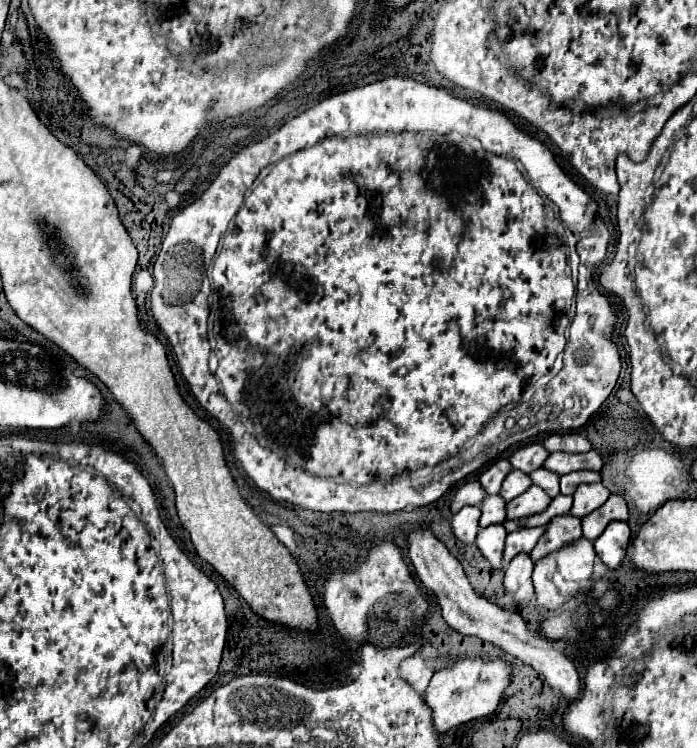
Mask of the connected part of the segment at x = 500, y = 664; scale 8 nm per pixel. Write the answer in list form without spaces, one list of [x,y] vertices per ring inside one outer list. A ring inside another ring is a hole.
[[[463,658],[457,660],[453,668],[443,668],[435,672],[429,682],[429,688],[425,690],[425,702],[433,710],[435,730],[447,732],[469,720],[493,714],[499,708],[507,686],[511,684],[511,670],[513,666],[501,658]]]

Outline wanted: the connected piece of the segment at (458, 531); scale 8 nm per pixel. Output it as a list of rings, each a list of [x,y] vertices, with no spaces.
[[[477,506],[461,508],[451,520],[453,534],[465,544],[473,544],[479,534],[479,516],[481,516],[481,508]]]

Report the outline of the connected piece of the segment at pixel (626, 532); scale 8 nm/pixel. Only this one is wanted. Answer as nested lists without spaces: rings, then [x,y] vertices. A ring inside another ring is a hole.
[[[613,522],[605,528],[605,532],[593,542],[597,556],[609,570],[617,570],[627,554],[627,546],[631,540],[631,530],[627,522]]]

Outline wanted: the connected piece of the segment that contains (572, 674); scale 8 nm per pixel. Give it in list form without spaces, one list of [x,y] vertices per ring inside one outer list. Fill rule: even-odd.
[[[429,530],[411,532],[407,540],[409,540],[409,558],[415,566],[415,574],[419,576],[423,586],[437,596],[439,606],[443,610],[443,618],[451,628],[455,628],[461,634],[477,636],[485,642],[491,642],[491,644],[499,646],[503,652],[531,664],[539,674],[545,676],[547,684],[553,690],[559,690],[567,700],[579,698],[581,678],[579,678],[579,672],[577,672],[575,664],[563,652],[555,650],[549,640],[529,632],[527,624],[523,622],[523,618],[517,612],[503,610],[503,608],[495,606],[493,602],[489,602],[487,598],[483,598],[481,594],[477,594],[471,588],[461,564],[457,562],[457,558],[453,558],[449,554],[445,544],[439,542],[433,536],[433,532],[429,532]]]

